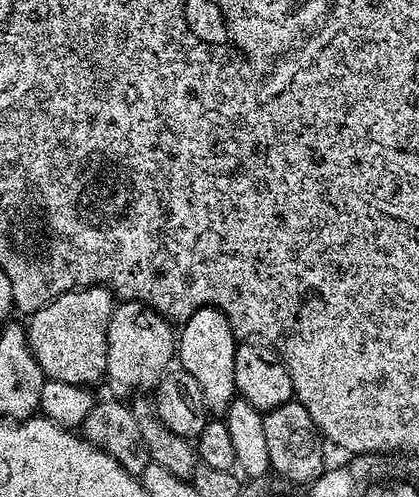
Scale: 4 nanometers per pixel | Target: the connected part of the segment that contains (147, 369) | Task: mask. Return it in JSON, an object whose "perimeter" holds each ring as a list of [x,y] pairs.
{"perimeter":[[[119,301],[115,305],[108,324],[108,364],[104,379],[115,399],[126,400],[157,387],[167,377],[169,370],[166,369],[175,358],[176,330],[170,319],[143,302]]]}

